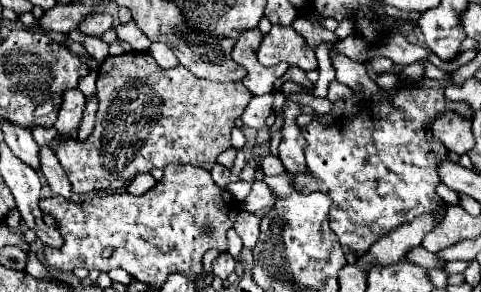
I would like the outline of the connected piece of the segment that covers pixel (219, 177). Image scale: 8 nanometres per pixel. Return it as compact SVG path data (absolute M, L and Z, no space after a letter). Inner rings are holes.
M215 164L211 170L211 176L215 184L221 188L225 188L229 183L229 178L232 175L230 169L223 167L222 165Z

